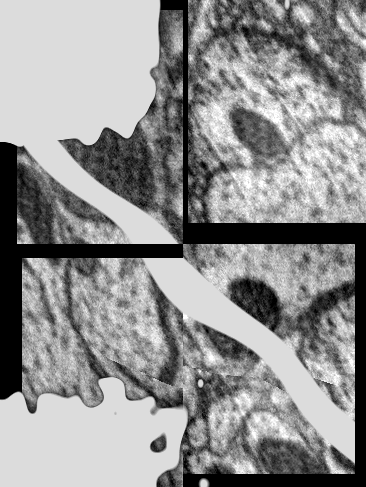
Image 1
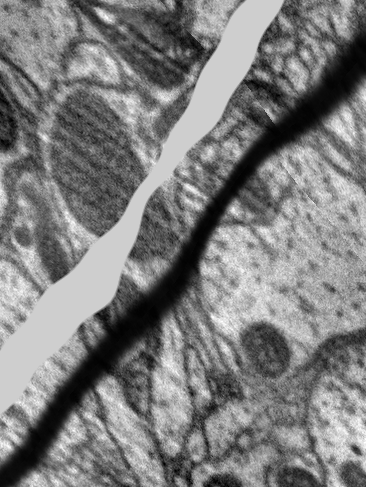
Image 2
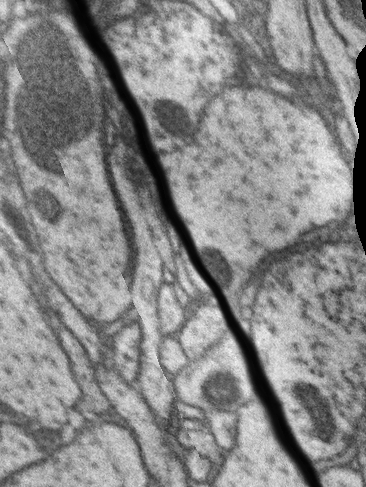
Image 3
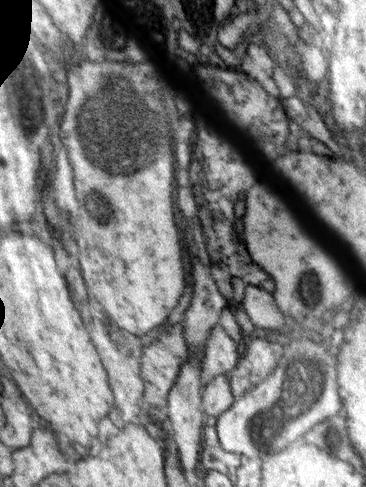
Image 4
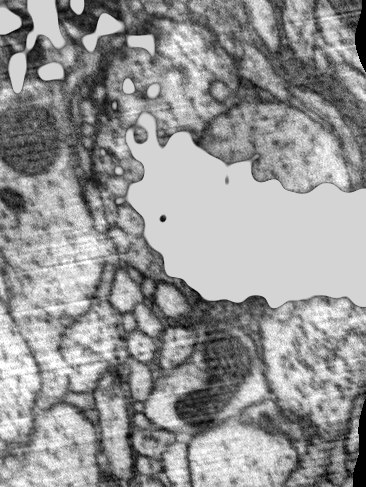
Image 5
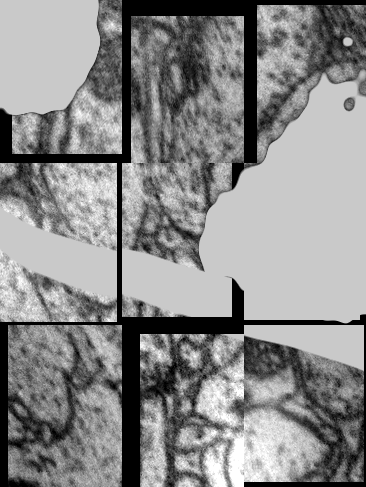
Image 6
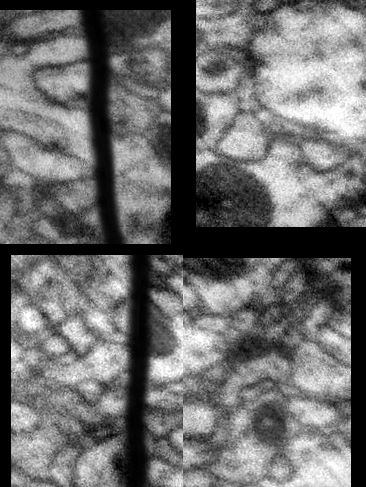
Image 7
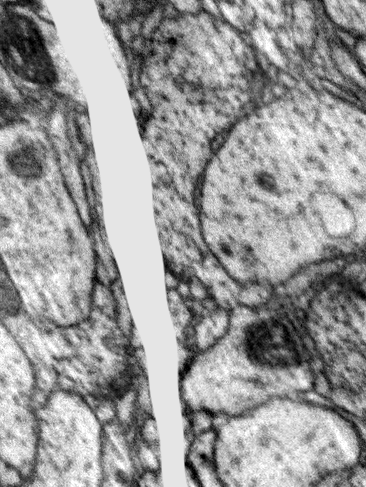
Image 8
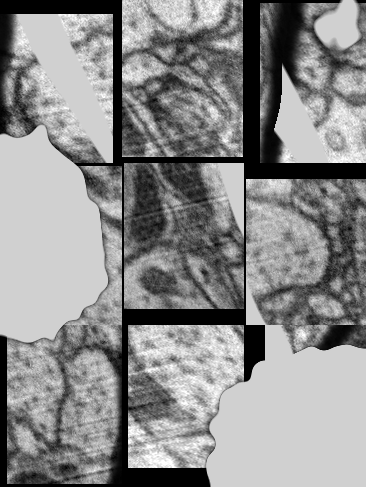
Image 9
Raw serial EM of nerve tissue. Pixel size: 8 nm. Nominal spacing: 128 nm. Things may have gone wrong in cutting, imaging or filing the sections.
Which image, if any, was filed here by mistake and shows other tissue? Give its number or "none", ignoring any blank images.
7

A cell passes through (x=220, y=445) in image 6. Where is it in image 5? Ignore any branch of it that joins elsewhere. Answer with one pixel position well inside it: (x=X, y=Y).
(x=176, y=458)

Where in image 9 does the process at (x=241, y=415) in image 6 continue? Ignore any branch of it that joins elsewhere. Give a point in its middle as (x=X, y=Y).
(x=363, y=145)

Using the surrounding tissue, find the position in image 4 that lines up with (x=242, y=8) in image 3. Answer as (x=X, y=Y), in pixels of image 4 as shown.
(x=312, y=83)

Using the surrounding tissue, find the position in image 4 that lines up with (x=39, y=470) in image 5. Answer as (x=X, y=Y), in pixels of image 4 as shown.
(x=102, y=477)

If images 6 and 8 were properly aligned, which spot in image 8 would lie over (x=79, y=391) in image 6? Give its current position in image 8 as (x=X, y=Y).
(x=52, y=420)

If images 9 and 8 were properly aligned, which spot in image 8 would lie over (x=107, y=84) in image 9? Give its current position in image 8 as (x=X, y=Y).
(x=270, y=436)

